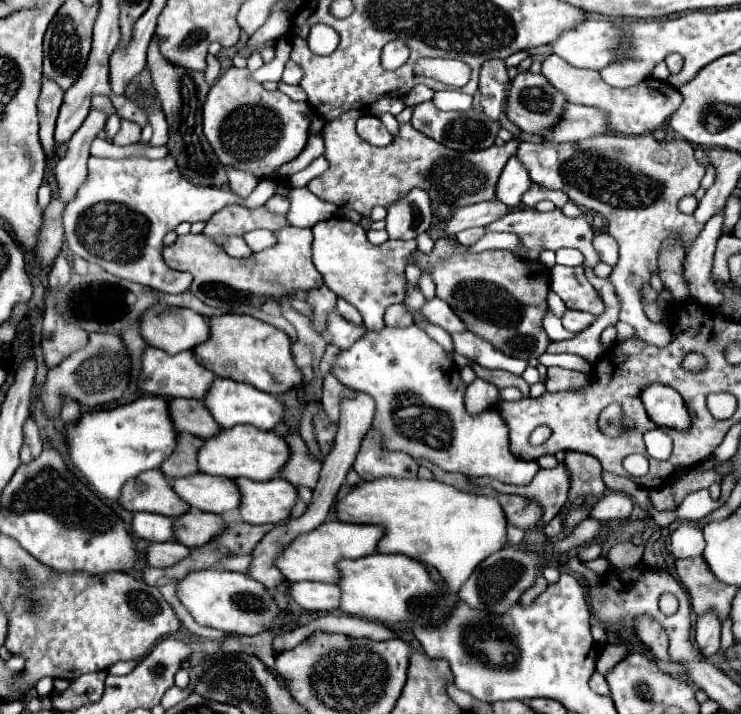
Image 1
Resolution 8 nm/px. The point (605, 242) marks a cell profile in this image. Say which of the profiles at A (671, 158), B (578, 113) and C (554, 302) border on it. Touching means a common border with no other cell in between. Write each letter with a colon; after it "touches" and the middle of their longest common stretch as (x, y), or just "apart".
A: touches (617, 245)
B: apart
C: apart

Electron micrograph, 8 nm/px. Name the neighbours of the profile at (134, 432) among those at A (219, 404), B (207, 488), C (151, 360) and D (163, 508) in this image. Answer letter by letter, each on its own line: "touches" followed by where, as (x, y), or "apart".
A: apart
B: apart
C: touches (155, 395)
D: touches (134, 477)

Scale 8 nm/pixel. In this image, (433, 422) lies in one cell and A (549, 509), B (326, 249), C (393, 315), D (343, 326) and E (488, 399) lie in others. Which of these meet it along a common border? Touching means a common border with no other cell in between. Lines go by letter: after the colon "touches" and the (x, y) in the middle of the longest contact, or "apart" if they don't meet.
A: touches (503, 482)
B: touches (374, 331)
C: touches (398, 327)
D: touches (353, 342)
E: touches (466, 409)

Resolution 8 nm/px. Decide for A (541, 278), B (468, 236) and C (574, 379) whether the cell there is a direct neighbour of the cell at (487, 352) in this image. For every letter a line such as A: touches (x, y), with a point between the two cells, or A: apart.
A: touches (494, 346)
B: apart
C: apart

